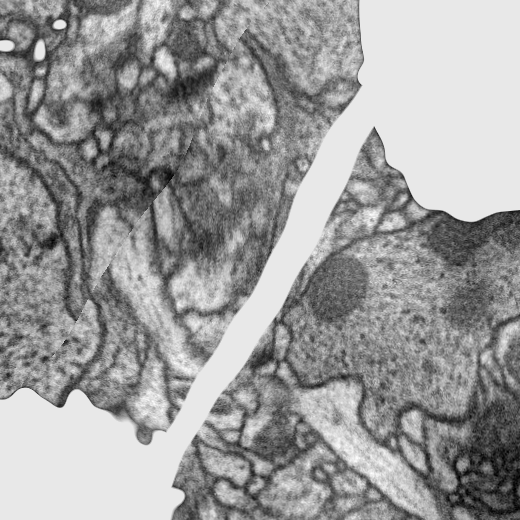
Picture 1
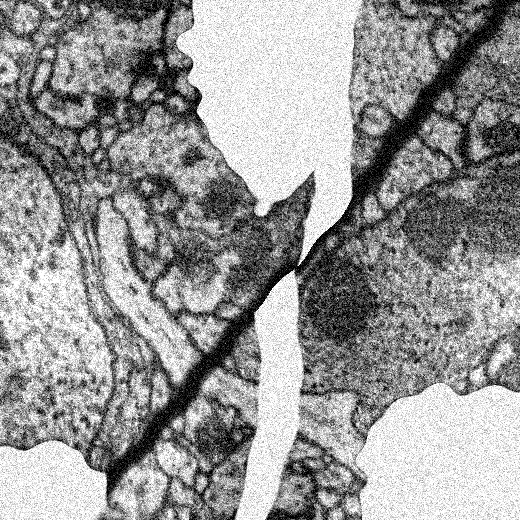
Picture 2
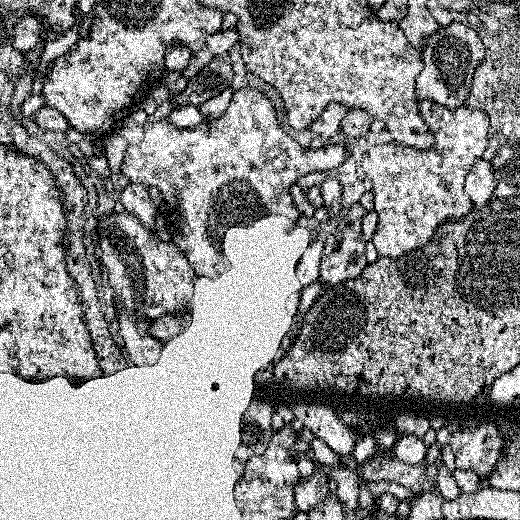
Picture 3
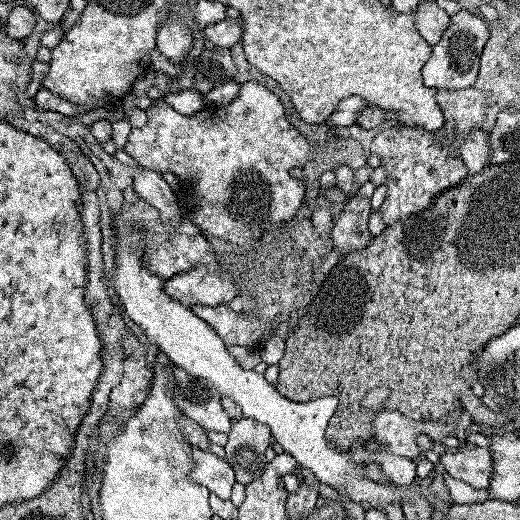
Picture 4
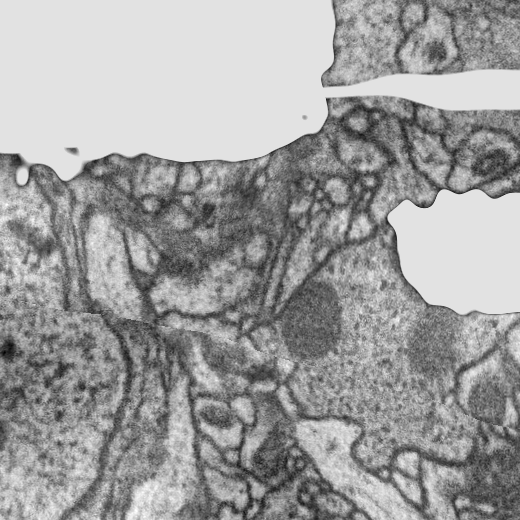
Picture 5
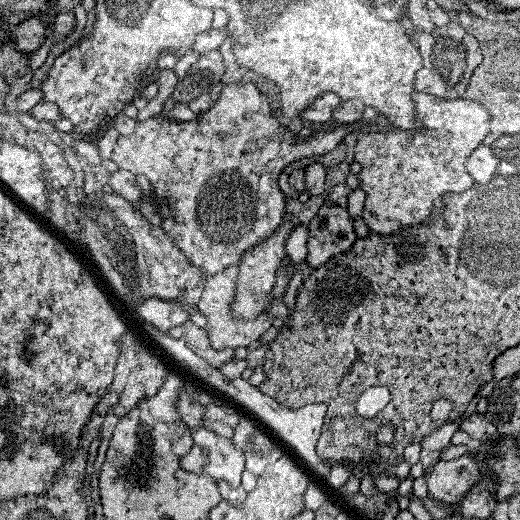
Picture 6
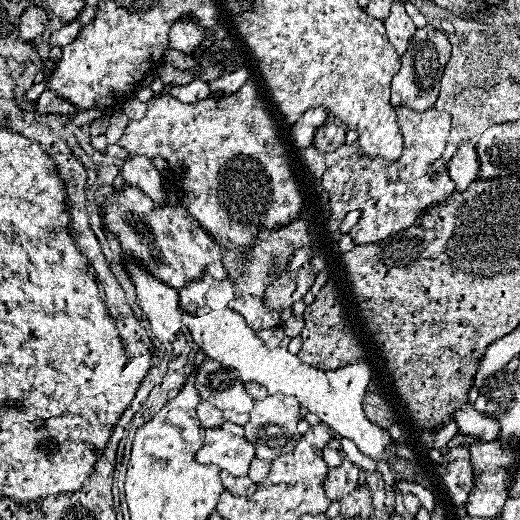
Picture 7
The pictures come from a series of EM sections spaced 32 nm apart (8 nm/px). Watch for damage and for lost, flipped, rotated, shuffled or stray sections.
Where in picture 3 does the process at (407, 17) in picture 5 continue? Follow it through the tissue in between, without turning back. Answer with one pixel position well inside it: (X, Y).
(420, 21)

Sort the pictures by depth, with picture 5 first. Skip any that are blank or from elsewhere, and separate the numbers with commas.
5, 1, 2, 4, 7, 3, 6

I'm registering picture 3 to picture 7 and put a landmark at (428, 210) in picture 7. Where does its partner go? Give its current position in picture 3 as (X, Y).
(442, 225)

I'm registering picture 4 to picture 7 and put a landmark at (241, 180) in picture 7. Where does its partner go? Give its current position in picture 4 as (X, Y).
(244, 190)

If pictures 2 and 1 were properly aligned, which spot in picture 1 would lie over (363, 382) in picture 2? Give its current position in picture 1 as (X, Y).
(363, 363)

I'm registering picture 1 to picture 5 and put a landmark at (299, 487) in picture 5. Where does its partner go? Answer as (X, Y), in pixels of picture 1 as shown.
(313, 465)

